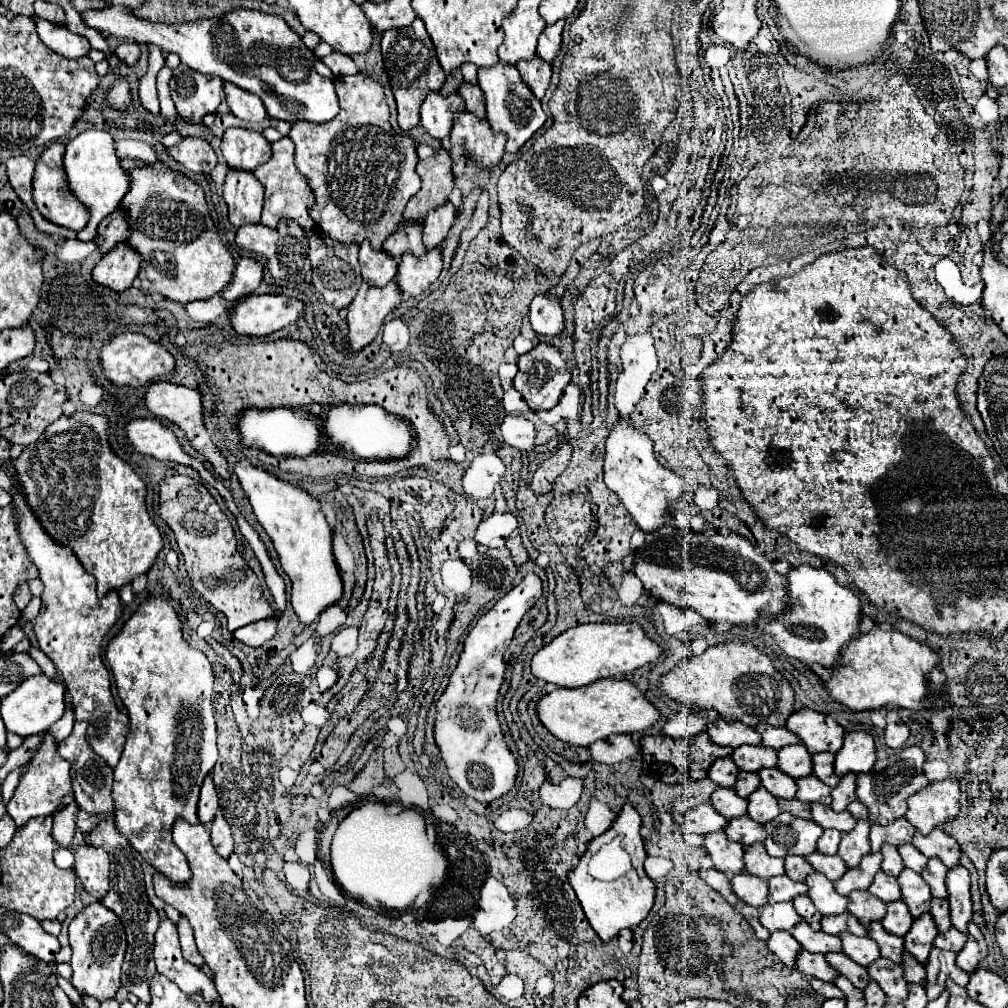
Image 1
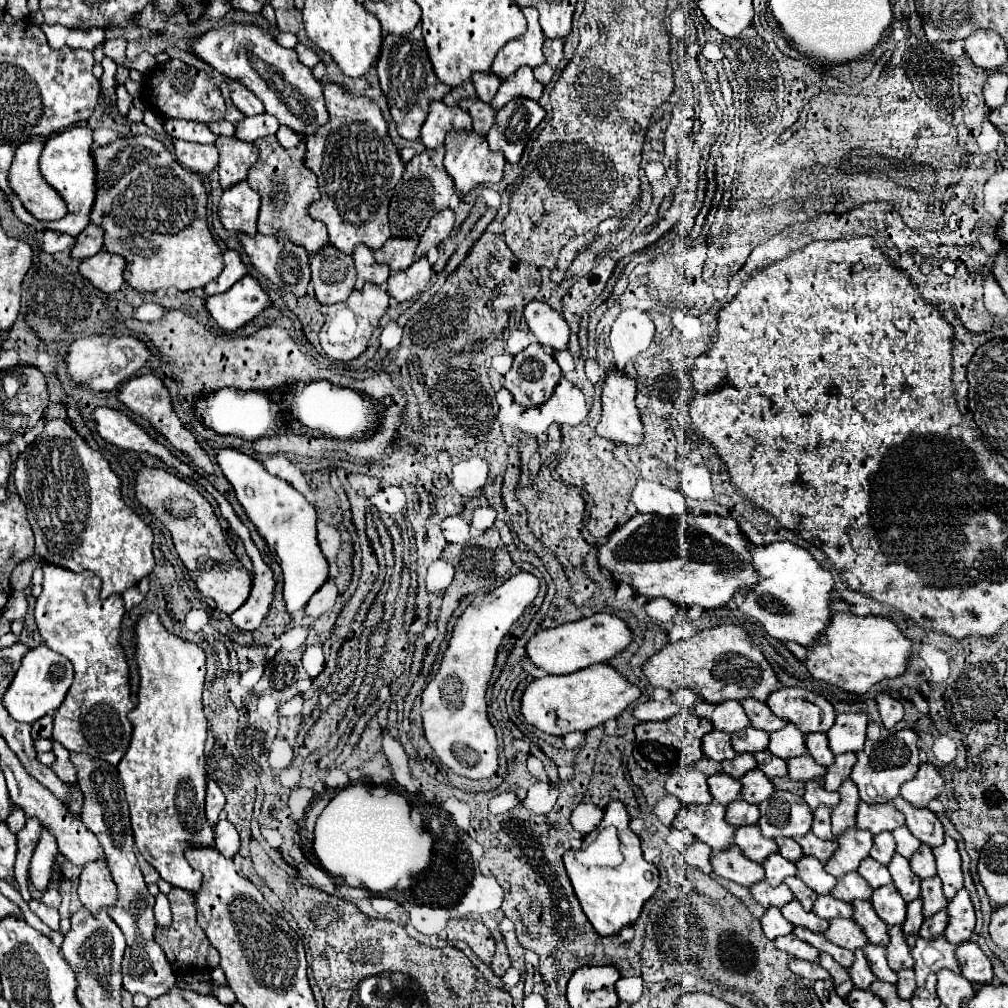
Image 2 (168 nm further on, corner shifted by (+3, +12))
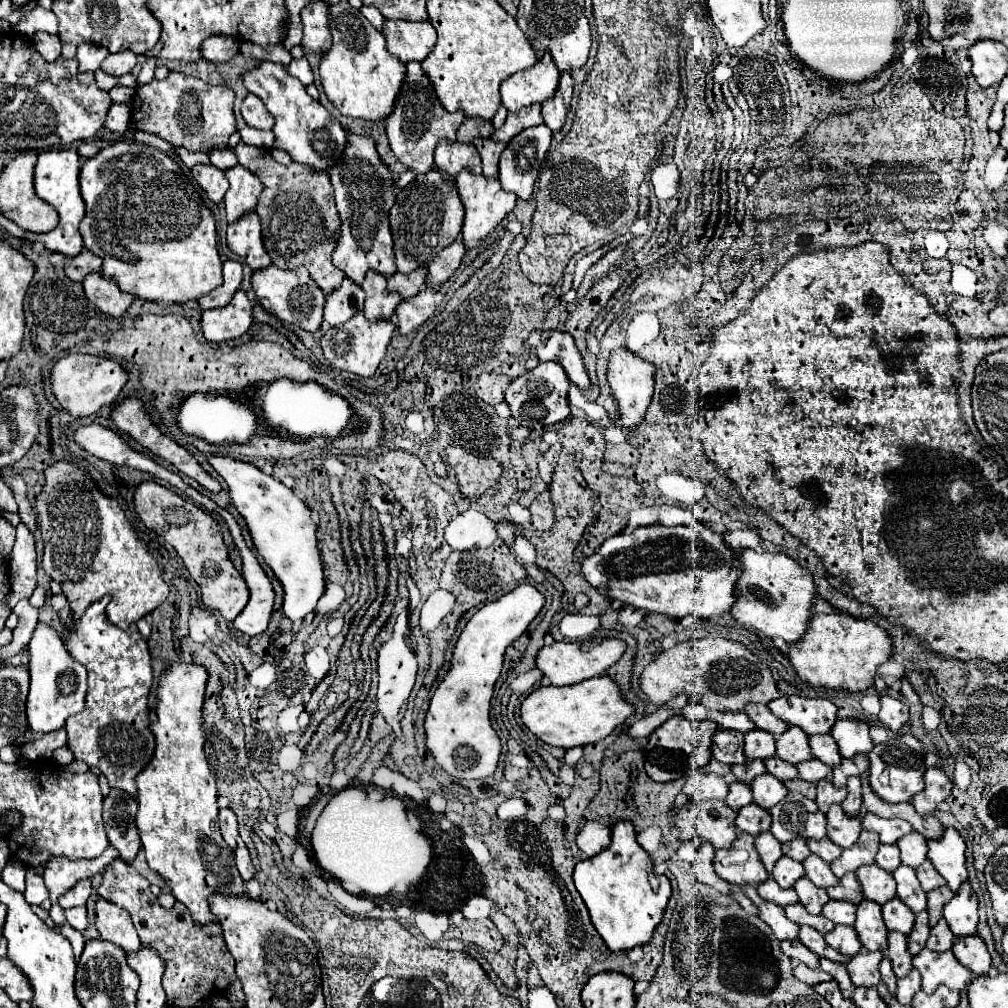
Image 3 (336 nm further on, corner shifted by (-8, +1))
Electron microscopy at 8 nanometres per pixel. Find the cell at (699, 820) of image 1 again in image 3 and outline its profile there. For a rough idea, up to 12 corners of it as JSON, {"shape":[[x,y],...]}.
{"shape":[[693,774],[683,792],[691,800],[725,800],[719,774]]}

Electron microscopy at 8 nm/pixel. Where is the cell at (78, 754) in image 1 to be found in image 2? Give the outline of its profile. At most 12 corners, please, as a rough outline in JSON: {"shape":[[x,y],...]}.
{"shape":[[74,755],[82,823],[102,843],[126,937],[124,989],[150,999],[176,977],[154,943],[154,897],[134,855],[116,767]]}

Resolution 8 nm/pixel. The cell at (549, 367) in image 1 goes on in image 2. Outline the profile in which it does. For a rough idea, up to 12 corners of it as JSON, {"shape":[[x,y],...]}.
{"shape":[[540,343],[514,357],[504,387],[520,407],[546,403],[560,379]]}

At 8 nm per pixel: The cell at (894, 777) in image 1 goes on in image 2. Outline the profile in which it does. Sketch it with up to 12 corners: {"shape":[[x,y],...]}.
{"shape":[[912,729],[866,739],[850,779],[866,803],[890,803],[918,773]]}

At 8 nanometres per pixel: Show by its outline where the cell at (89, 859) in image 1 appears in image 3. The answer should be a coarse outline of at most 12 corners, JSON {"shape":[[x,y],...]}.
{"shape":[[97,900],[95,926],[101,938],[125,952],[141,946],[129,912]]}

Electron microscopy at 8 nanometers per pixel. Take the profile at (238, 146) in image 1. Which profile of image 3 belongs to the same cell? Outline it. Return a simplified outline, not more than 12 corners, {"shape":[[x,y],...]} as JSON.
{"shape":[[241,164],[225,170],[227,220],[255,210],[263,186]]}

